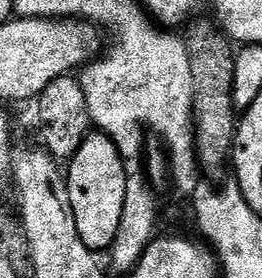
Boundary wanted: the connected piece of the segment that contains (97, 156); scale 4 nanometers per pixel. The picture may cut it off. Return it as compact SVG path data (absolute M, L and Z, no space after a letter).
M91 131L83 139L79 151L69 158L67 162L67 176L65 186L71 199L71 211L75 215L75 231L79 231L79 239L95 255L112 250L115 243L115 235L119 235L119 223L123 219L123 202L127 199L127 171L125 161L119 155L119 151L108 137L100 131Z

